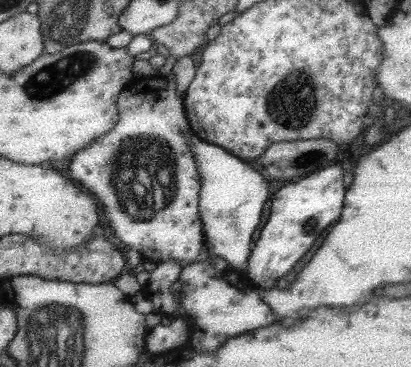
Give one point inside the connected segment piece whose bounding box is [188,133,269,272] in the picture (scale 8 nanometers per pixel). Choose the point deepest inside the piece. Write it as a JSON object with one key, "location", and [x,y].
{"location":[231,198]}

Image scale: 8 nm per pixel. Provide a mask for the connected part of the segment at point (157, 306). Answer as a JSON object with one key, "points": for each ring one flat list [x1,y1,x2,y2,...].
{"points":[[165,260,156,264,157,267,149,273,148,282,142,292,153,305,153,310,161,315,178,315,179,302,173,298,171,284,178,280,181,267,175,260]]}

